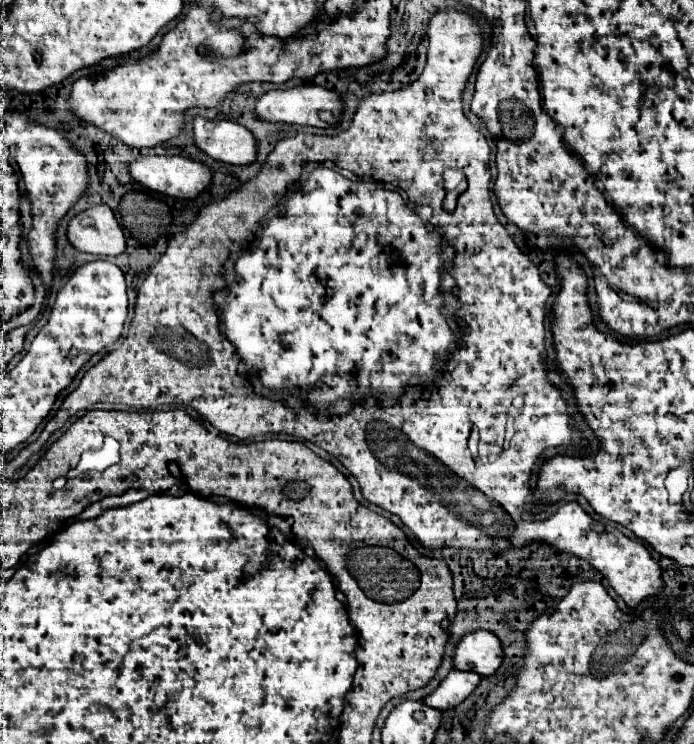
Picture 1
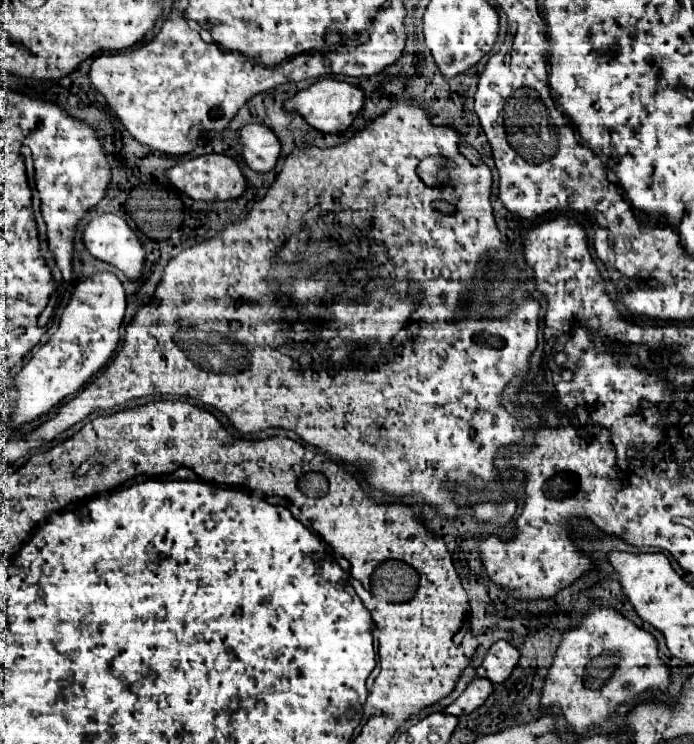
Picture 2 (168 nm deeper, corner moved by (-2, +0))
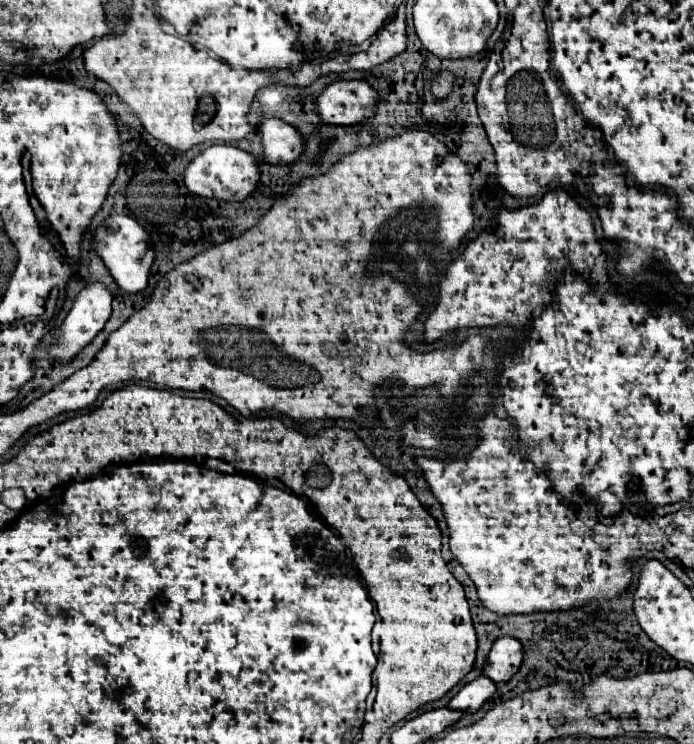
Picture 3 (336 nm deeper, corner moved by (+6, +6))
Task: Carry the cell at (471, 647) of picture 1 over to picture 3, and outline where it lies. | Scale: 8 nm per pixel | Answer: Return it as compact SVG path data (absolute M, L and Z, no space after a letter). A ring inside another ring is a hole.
M502 636L492 644L482 674L494 682L510 680L522 664L522 644L512 636Z

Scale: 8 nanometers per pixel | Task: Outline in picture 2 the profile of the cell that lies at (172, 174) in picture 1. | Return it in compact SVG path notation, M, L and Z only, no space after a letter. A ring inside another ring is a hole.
M204 154L192 160L184 160L168 170L170 182L194 200L234 200L246 190L246 178L236 160L224 154Z

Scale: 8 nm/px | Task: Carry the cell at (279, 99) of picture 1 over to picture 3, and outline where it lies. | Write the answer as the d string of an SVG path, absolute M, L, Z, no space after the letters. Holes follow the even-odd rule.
M336 80L314 98L314 108L326 124L348 126L372 118L374 102L376 90L364 80Z

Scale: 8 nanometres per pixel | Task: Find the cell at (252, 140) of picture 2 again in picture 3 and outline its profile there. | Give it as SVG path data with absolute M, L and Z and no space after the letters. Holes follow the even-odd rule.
M264 120L260 122L260 136L264 162L268 164L296 162L300 154L300 134L296 134L292 126L280 120Z

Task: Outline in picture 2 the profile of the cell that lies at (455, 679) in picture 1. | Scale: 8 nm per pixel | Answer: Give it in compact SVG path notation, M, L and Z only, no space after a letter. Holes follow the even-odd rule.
M474 678L472 684L464 690L464 694L454 704L450 704L444 712L452 714L452 716L470 714L476 708L480 708L490 694L492 694L492 682L484 680L484 678Z

